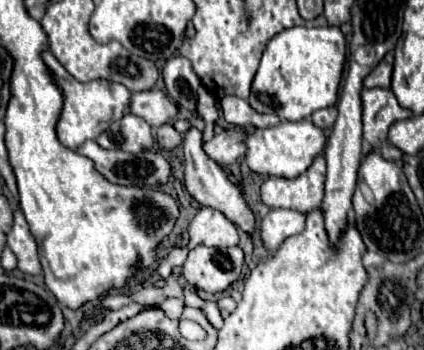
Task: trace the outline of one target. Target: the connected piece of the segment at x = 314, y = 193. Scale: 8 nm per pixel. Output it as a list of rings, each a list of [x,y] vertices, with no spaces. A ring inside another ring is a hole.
[[[319,154],[307,172],[295,178],[267,178],[261,186],[261,200],[269,208],[291,208],[313,212],[321,206],[325,184],[325,158]]]

